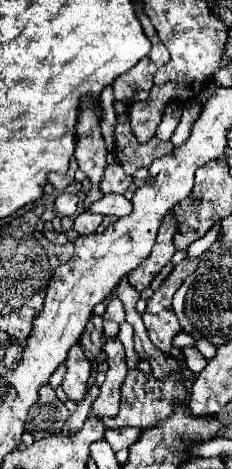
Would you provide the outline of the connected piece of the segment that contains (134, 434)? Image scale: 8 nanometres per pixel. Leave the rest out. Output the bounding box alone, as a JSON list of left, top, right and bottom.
[105,428,141,450]

